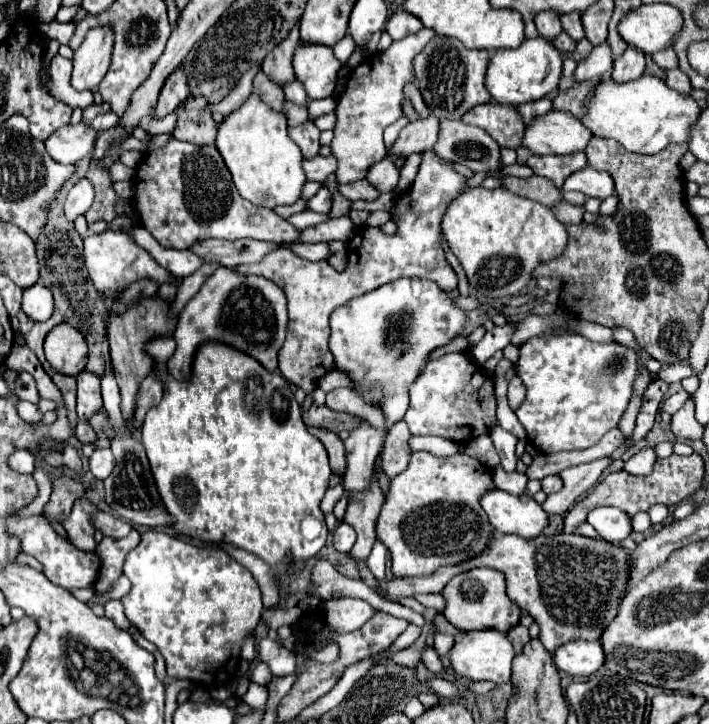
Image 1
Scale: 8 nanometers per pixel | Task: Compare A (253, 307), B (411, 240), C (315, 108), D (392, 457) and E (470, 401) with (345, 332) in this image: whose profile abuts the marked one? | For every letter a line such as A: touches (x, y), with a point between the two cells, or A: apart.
A: apart
B: touches (370, 291)
C: apart
D: touches (393, 424)
E: touches (409, 389)

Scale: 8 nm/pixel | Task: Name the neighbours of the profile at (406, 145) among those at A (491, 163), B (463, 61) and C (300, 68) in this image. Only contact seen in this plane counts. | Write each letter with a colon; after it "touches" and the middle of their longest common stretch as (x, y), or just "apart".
A: touches (437, 134)
B: touches (434, 115)
C: apart

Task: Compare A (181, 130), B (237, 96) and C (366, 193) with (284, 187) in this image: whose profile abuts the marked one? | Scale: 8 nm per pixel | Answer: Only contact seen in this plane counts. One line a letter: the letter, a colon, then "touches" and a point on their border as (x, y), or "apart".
A: touches (216, 135)
B: touches (240, 105)
C: apart

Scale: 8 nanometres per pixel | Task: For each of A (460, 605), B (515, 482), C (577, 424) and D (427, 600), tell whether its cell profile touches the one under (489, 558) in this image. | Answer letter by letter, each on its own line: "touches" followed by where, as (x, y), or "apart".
A: touches (493, 569)
B: apart
C: apart
D: touches (426, 593)

